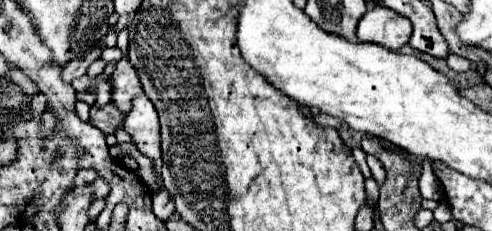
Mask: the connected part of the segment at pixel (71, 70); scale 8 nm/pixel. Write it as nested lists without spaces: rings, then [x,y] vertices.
[[[94,48],[92,52],[88,52],[84,58],[78,58],[78,60],[74,60],[74,62],[70,62],[70,64],[62,70],[62,80],[64,80],[66,84],[70,84],[74,78],[84,76],[84,74],[86,74],[86,68],[88,68],[96,58],[100,58],[100,50],[98,50],[98,48]]]

